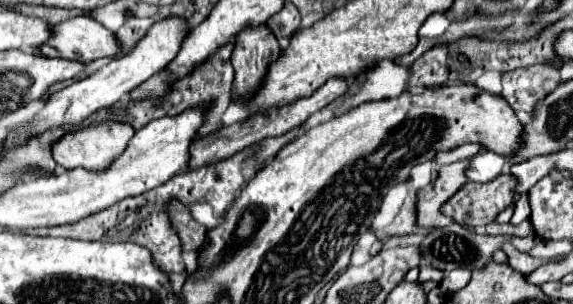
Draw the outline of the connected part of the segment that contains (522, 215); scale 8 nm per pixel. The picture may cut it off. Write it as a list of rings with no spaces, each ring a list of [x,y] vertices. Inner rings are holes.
[[[520,195],[518,203],[516,203],[516,209],[514,209],[514,215],[512,215],[512,225],[518,225],[522,221],[530,219],[530,205],[528,205],[528,195]]]

